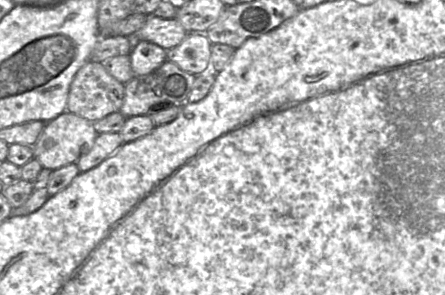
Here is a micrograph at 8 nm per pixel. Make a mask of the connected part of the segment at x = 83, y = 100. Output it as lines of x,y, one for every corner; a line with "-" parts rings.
88,61
73,78
67,109
91,122
119,112
125,95
125,84
116,80
102,62

